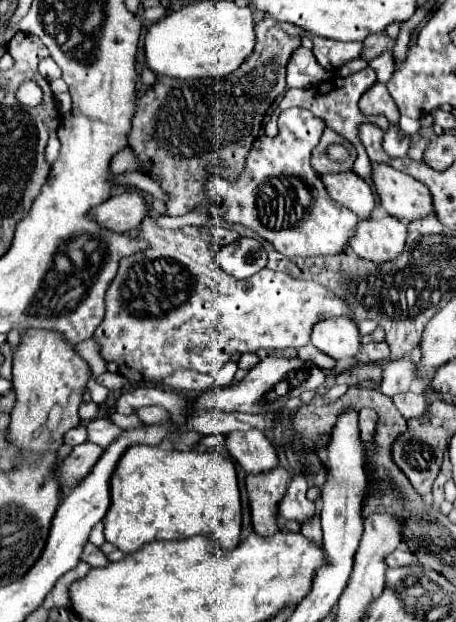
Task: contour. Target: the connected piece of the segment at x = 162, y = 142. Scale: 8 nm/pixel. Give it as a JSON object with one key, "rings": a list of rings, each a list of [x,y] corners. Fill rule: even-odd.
{"rings":[[[269,16],[257,22],[255,32],[255,50],[233,74],[205,80],[157,76],[155,86],[137,100],[129,146],[169,194],[169,216],[183,216],[199,206],[205,198],[203,186],[213,174],[225,180],[241,174],[267,110],[285,92],[285,66],[293,50],[301,46],[301,36],[311,36]],[[219,160],[225,160],[225,168],[219,166]]]}

